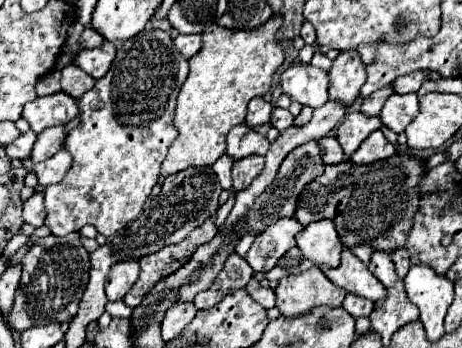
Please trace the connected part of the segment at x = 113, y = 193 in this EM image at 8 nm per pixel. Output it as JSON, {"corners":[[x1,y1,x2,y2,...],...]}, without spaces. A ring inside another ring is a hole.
{"corners":[[152,27,128,41,122,41,110,71,78,101,80,123,66,137,66,149,72,153,74,165,60,183,50,185,44,191,48,211,46,225,54,235,68,235,80,231,84,225,94,225,98,233,110,237,134,221,142,211,144,201,158,181,160,165,168,147,178,137,178,129,172,121,180,85,188,77,188,61,172,47,172,37,168,37,166,31]]}

